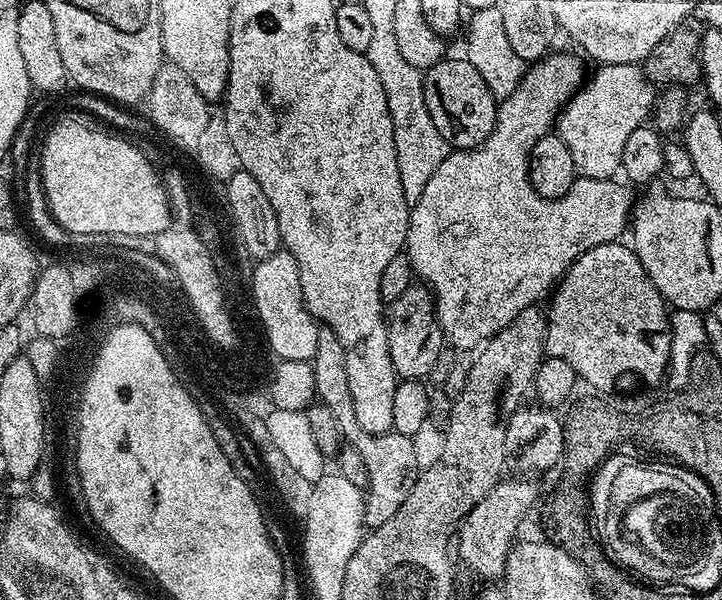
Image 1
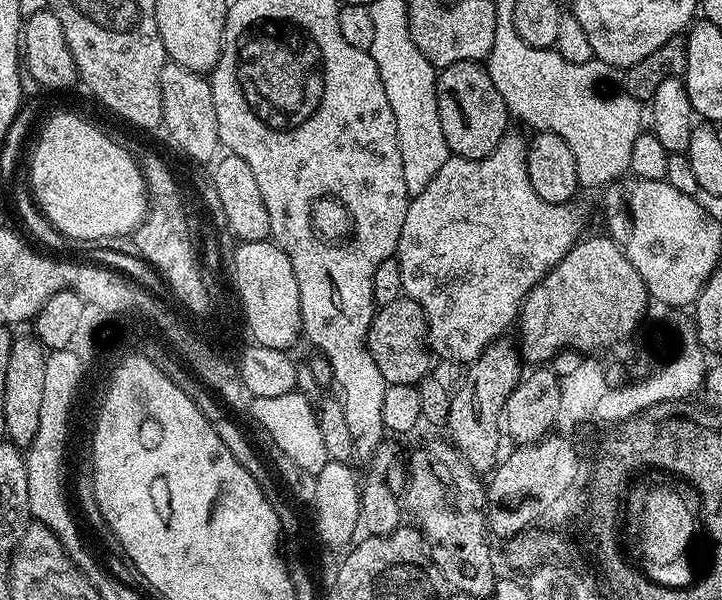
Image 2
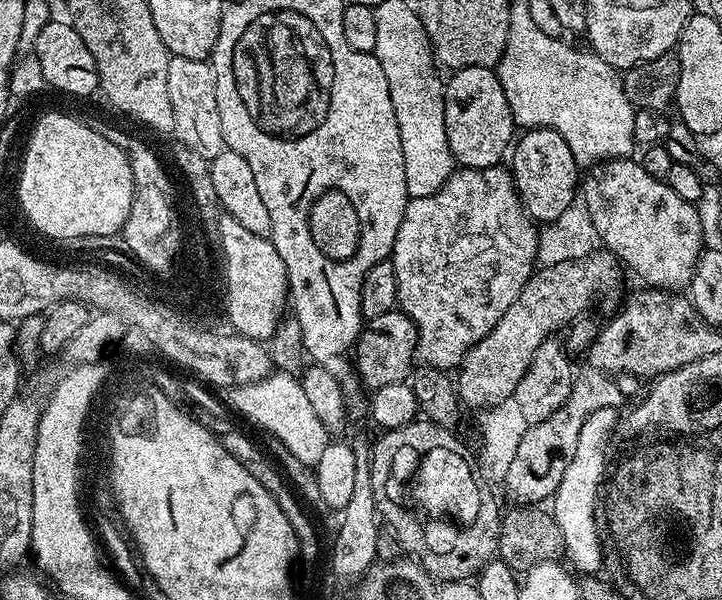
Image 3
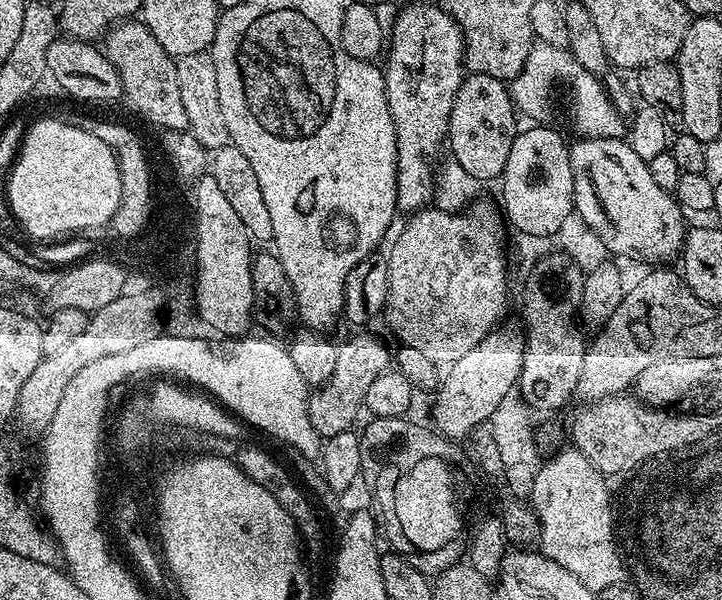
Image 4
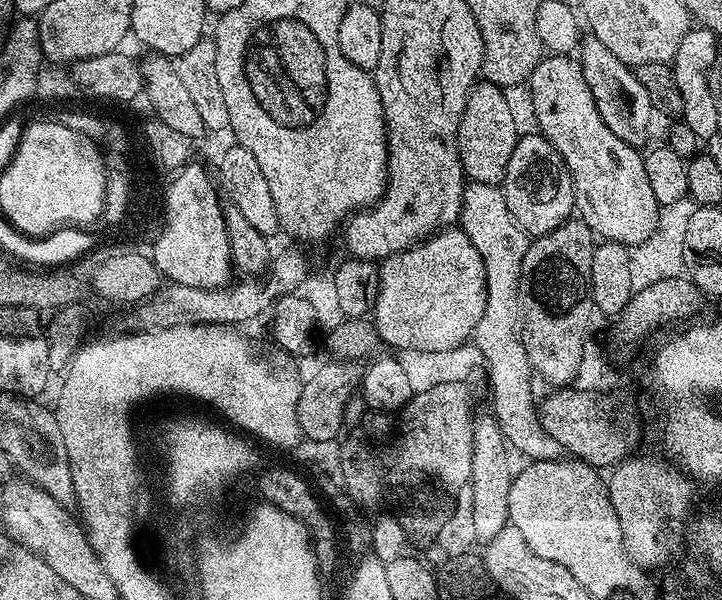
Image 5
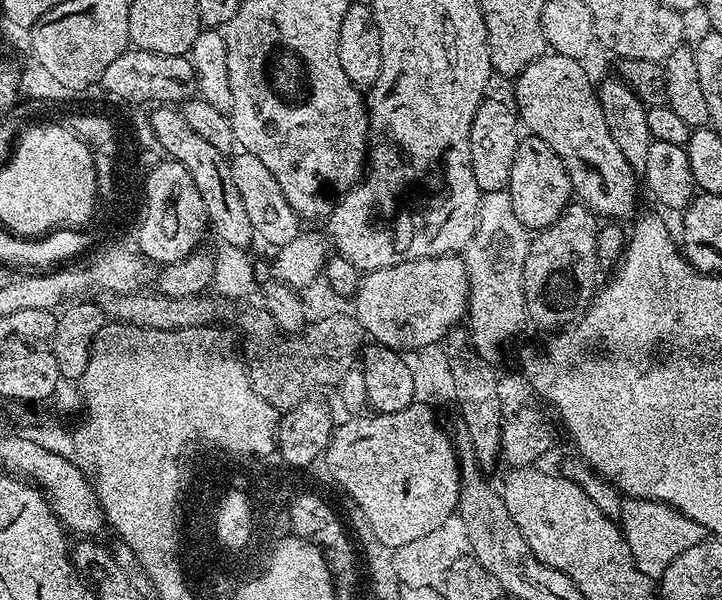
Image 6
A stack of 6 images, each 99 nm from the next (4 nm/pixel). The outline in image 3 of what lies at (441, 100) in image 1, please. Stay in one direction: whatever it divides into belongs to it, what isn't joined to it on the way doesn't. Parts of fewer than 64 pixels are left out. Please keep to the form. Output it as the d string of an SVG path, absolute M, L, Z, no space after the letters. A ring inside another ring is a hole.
M482 66L457 68L449 76L452 77L447 77L444 85L444 113L446 142L450 142L452 157L462 168L497 167L513 143L512 131L518 128L510 114L502 82L493 69Z

